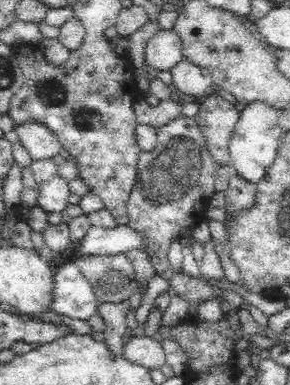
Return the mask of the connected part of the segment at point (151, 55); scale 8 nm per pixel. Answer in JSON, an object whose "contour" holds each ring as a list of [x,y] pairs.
{"contour":[[[160,28],[146,44],[144,56],[153,72],[169,72],[184,57],[181,38],[173,30]]]}

